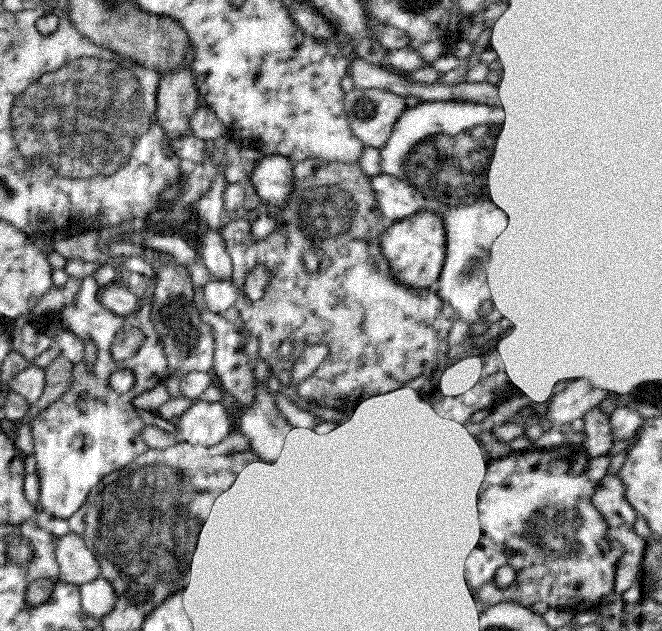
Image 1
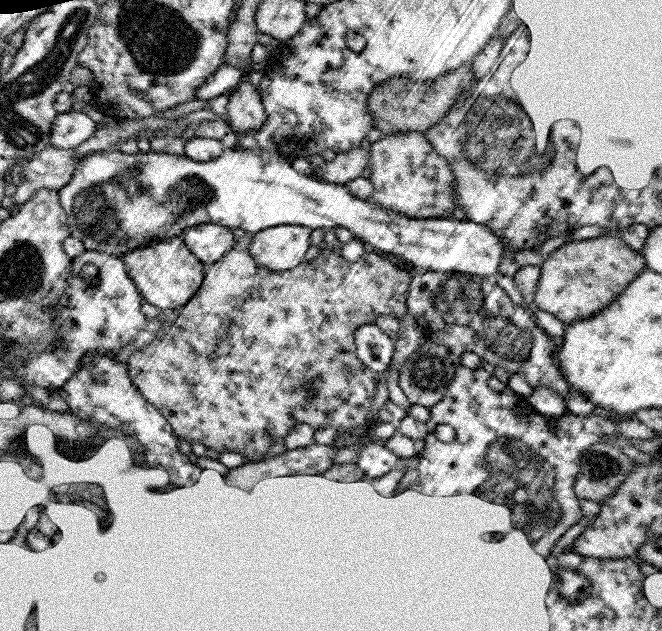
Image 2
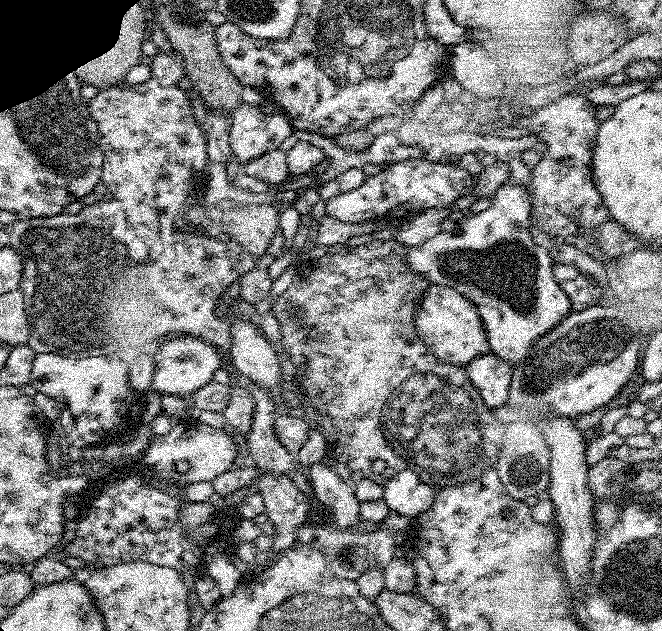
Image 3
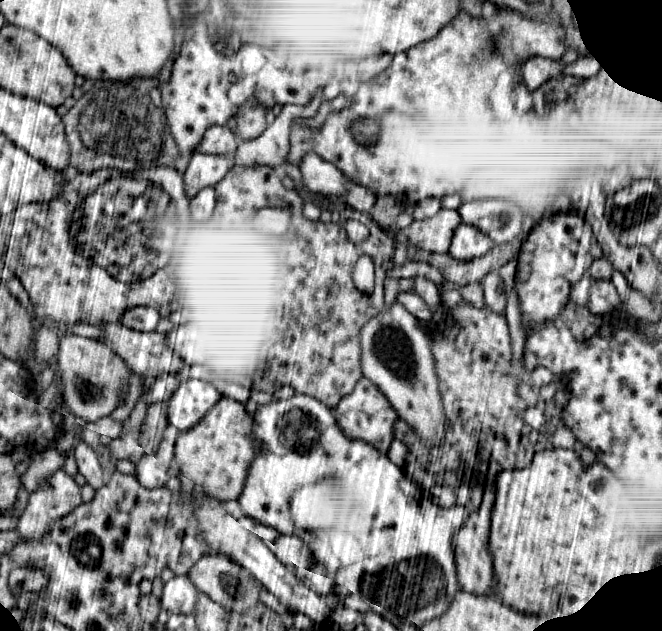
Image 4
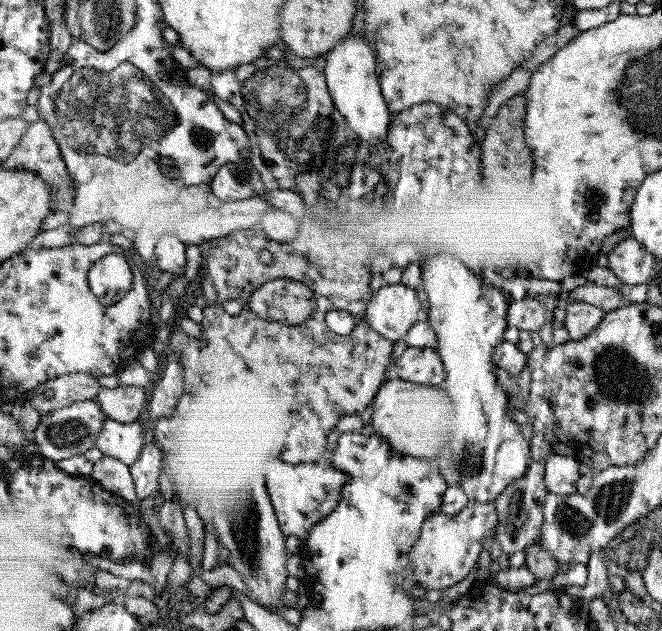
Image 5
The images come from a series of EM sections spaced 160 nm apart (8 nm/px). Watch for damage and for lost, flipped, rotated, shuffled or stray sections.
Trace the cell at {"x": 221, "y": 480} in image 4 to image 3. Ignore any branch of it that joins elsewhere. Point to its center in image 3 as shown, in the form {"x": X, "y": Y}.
{"x": 447, "y": 325}

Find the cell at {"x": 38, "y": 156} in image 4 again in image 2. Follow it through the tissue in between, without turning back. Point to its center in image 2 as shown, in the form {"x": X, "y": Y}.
{"x": 117, "y": 202}

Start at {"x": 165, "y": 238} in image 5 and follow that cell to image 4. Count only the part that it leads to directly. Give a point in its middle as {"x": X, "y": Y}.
{"x": 319, "y": 175}

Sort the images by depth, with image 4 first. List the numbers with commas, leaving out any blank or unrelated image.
4, 5, 2, 1, 3

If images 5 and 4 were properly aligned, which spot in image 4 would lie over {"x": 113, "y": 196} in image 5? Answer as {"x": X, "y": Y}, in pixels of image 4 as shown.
{"x": 308, "y": 72}

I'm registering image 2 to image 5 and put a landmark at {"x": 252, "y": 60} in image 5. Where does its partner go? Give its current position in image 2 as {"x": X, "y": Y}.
{"x": 542, "y": 346}

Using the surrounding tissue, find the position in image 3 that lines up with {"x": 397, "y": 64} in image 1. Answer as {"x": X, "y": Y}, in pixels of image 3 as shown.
{"x": 580, "y": 475}

